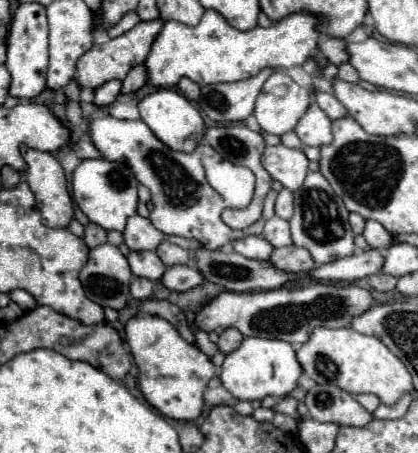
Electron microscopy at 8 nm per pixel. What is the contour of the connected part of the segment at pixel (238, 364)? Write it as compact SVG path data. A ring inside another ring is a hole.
M246 337L242 345L228 353L222 365L220 381L222 385L240 401L262 401L264 397L286 397L298 385L302 375L302 365L296 359L296 351L290 343L280 339Z

